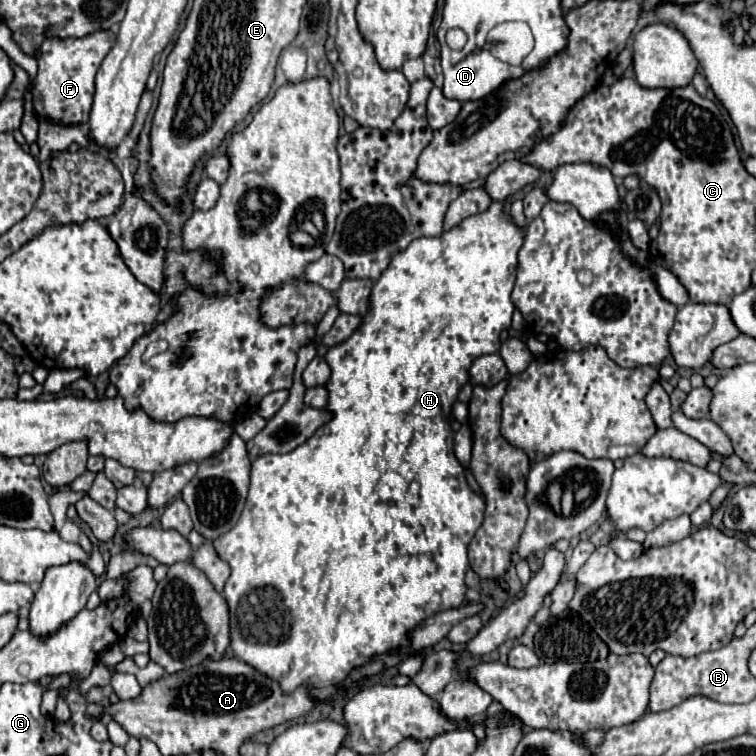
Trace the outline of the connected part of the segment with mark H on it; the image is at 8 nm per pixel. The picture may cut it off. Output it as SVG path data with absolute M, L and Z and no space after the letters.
M494 201L488 211L464 219L460 227L452 229L450 233L442 233L440 237L420 237L412 241L404 251L394 255L388 269L372 287L370 311L364 315L360 329L356 329L348 341L334 345L326 353L326 361L332 369L332 377L326 385L330 391L326 409L332 411L334 417L294 451L280 457L262 455L252 463L250 493L240 521L212 543L216 555L232 569L222 591L230 609L230 649L236 659L252 665L256 671L280 683L284 693L292 693L296 687L306 685L316 701L328 701L344 691L336 689L336 685L344 681L344 673L348 673L352 665L364 665L364 661L368 661L368 657L376 657L376 653L392 653L408 647L408 633L420 625L420 621L432 617L430 613L462 605L466 593L464 575L468 571L466 549L476 529L482 525L484 501L472 489L468 489L464 469L454 457L454 431L450 427L450 413L452 403L458 397L456 393L468 381L470 365L482 355L498 353L500 331L510 329L514 311L510 293L516 279L516 257L522 241L524 231L504 215L502 203Z

